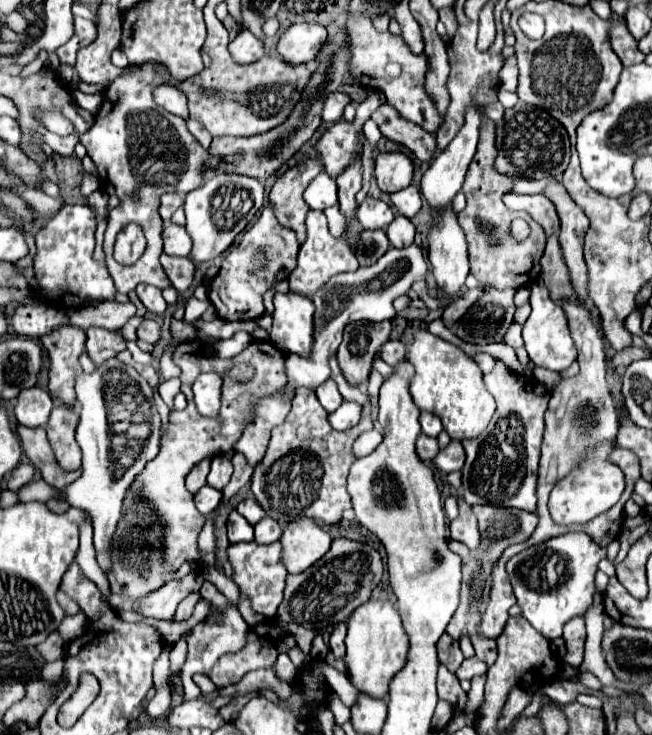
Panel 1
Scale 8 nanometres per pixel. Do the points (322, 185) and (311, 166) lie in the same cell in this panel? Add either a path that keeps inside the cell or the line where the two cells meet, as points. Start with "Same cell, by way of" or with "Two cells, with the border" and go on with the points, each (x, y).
Two cells, with the border (311, 210), (310, 207), (308, 207), (308, 204), (304, 201), (303, 194), (306, 192), (307, 186), (320, 173), (325, 172)

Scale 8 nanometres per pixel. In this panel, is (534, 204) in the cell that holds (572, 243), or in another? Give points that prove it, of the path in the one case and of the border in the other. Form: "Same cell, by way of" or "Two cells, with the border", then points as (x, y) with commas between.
Two cells, with the border (543, 194), (546, 195), (548, 199), (550, 199), (550, 201), (555, 205), (555, 208), (557, 209), (559, 222), (561, 223), (561, 229), (558, 235)

